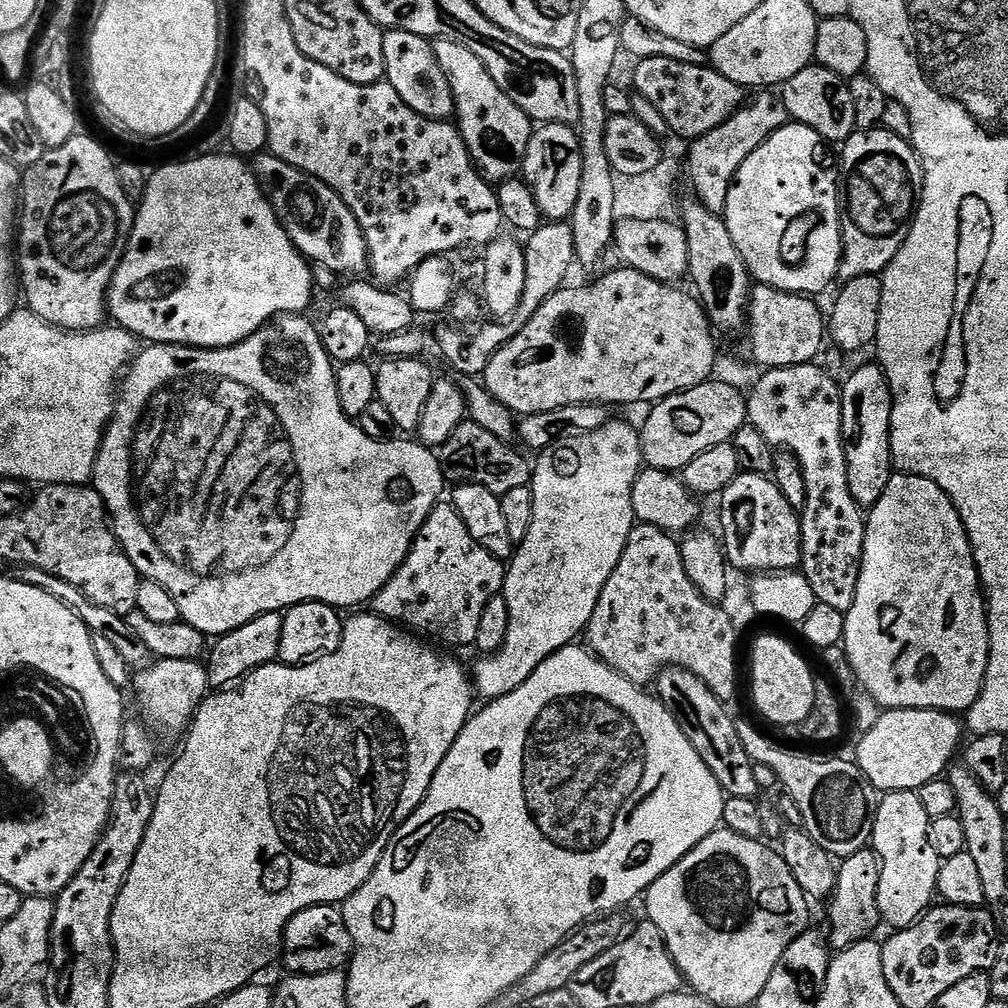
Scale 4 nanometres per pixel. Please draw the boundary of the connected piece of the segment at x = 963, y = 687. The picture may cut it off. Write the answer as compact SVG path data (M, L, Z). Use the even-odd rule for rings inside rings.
M893 474L888 480L882 498L878 498L878 502L873 504L867 513L864 526L864 553L860 559L860 577L854 594L854 602L844 617L842 649L848 657L851 675L856 683L873 696L881 709L935 708L938 712L964 714L974 706L984 685L990 654L988 610L980 586L980 573L976 571L976 562L972 558L972 544L968 540L968 531L964 529L964 523L952 499L933 480L927 480L921 476Z

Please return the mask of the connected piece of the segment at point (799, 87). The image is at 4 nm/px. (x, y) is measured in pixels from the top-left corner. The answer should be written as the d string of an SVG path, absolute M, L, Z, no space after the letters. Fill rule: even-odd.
M810 66L794 74L794 78L790 78L782 86L782 99L789 117L795 123L810 126L810 130L814 130L829 145L839 145L857 131L854 100L850 98L848 80L830 70Z

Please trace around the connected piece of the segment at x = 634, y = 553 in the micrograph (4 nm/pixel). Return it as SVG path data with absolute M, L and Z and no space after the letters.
M637 523L630 530L628 541L622 550L622 558L618 562L616 569L610 574L610 578L606 582L606 586L602 590L598 602L594 606L594 614L590 618L586 629L586 637L588 636L586 644L592 655L598 657L603 664L610 665L615 672L622 674L630 682L641 686L648 686L660 675L661 669L684 668L690 674L694 674L700 678L721 702L728 702L728 699L736 692L736 630L738 630L737 625L726 615L723 607L719 603L702 596L694 586L694 582L690 582L690 578L682 566L682 554L680 553L679 543L669 533L663 532L661 528L655 528L649 524Z

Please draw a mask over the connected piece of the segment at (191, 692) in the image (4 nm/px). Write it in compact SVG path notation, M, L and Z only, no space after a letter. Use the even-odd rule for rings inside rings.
M157 659L149 663L147 667L135 677L134 688L136 684L136 696L140 699L140 708L148 715L147 723L149 725L157 724L164 732L180 732L191 725L192 717L196 715L197 708L202 701L209 695L208 669L200 660L162 660Z

